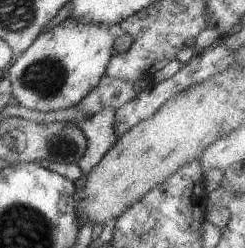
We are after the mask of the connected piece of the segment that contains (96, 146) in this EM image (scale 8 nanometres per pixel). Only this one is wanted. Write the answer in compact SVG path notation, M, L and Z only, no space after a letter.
M105 108L98 114L70 122L79 127L88 139L85 155L77 163L82 171L81 177L74 181L78 192L82 190L91 169L104 158L106 151L109 151L118 140L119 135L115 129L116 111L113 108Z

